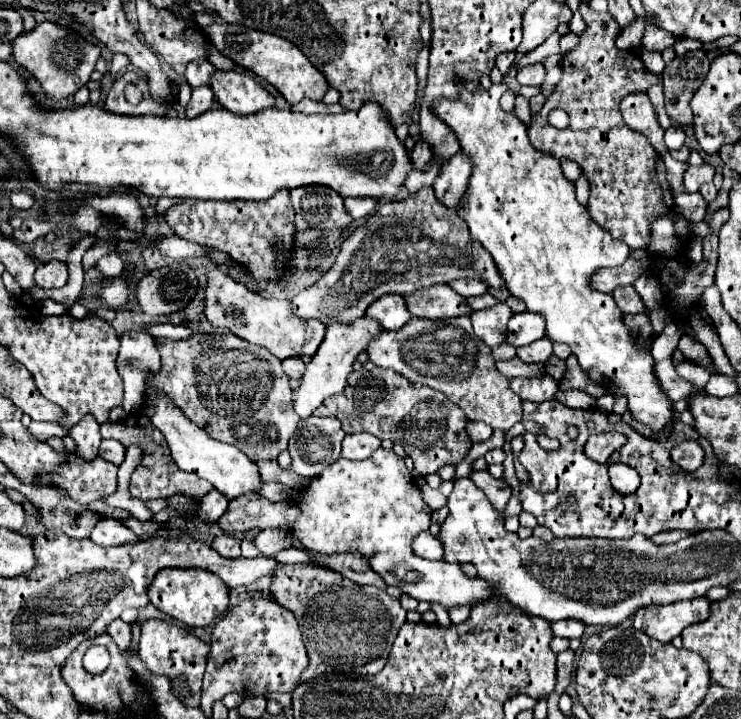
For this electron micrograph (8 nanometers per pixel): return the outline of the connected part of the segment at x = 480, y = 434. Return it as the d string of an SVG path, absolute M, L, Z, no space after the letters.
M467 422L467 434L471 442L485 442L491 438L491 428L487 428L483 422Z

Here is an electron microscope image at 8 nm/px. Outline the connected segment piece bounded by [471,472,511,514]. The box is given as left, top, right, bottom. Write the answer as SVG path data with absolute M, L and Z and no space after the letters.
M473 472L471 480L487 494L487 498L495 504L495 510L503 514L503 508L511 498L511 486L507 486L507 482L503 480L493 478L489 472Z

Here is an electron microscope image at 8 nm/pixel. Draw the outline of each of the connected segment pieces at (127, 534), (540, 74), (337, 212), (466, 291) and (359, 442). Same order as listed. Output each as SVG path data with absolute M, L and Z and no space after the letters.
M115 518L99 520L89 538L99 546L121 546L121 544L133 544L139 540L131 528L127 528Z
M529 64L529 66L519 68L517 72L517 82L521 86L541 86L543 78L545 78L543 64Z
M303 186L291 190L295 206L295 226L299 232L307 228L347 228L353 218L347 214L343 198L329 186Z
M461 278L461 280L451 280L449 282L449 286L457 292L457 294L461 294L461 296L481 296L481 294L485 294L489 288L483 284L483 282L479 282L479 280L475 280L475 278Z
M363 432L363 434L351 434L343 440L343 452L341 456L347 460L365 460L381 446L381 440Z

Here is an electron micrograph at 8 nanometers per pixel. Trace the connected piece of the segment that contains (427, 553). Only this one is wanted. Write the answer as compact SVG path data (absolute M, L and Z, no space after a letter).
M421 532L411 542L411 548L421 558L427 558L427 560L443 560L443 544L431 532Z

